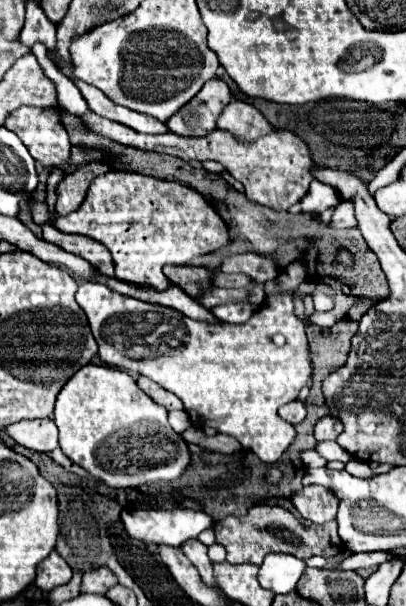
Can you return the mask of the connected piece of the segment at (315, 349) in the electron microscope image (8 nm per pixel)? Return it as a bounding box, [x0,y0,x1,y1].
[306,318,358,404]

